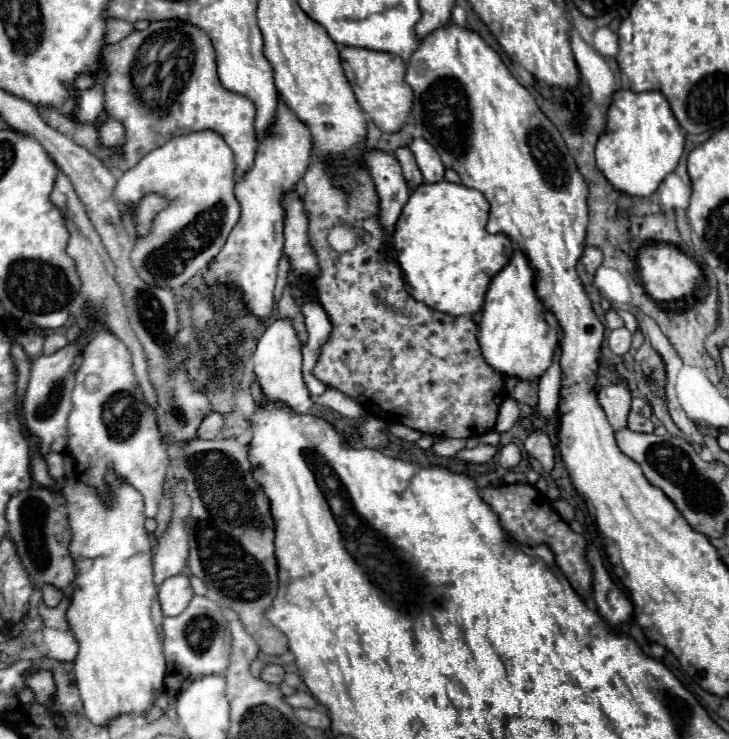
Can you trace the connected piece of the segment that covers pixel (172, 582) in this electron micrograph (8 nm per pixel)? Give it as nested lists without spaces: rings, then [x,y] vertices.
[[[184,574],[166,578],[158,586],[158,598],[160,598],[164,616],[178,616],[188,606],[192,596],[194,596],[194,592],[190,588],[188,576],[184,576]]]

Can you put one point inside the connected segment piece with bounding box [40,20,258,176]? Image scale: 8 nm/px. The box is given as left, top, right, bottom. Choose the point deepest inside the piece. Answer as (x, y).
(162, 82)

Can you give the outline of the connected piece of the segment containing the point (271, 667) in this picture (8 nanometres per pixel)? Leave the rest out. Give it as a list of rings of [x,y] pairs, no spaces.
[[[268,664],[264,670],[262,670],[262,676],[260,676],[264,682],[270,682],[270,684],[280,684],[284,680],[284,668],[278,666],[278,664]]]

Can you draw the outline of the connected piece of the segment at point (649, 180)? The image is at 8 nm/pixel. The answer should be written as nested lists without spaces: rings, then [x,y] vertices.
[[[618,90],[612,96],[606,134],[596,144],[596,164],[616,190],[628,196],[652,196],[660,186],[660,182],[670,172],[674,172],[682,152],[684,152],[684,130],[680,130],[680,124],[676,122],[664,94],[660,92],[636,94],[632,90]]]

